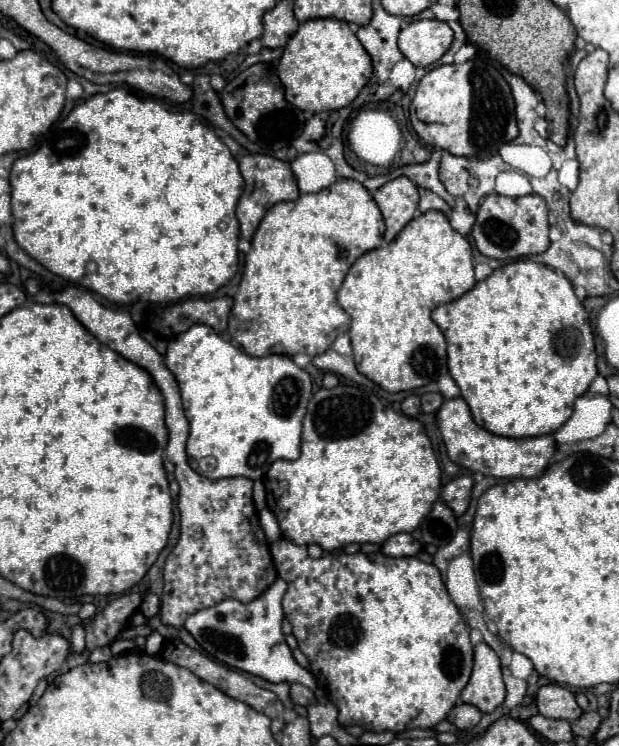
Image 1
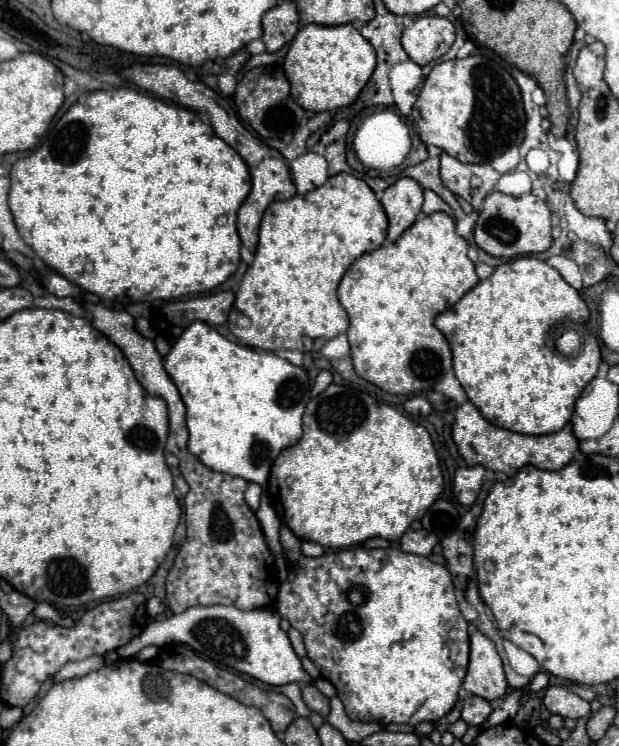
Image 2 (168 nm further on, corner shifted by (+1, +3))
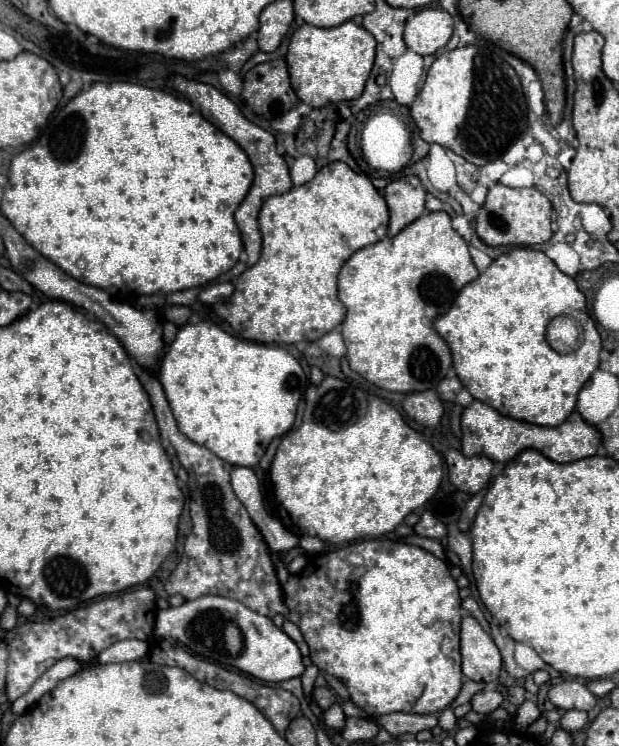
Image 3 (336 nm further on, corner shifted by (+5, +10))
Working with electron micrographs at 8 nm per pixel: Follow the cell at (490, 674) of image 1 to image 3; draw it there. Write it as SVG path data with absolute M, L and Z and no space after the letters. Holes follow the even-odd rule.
M463 617L460 629L460 653L463 657L463 675L473 681L491 683L501 671L501 653L491 635L471 617Z

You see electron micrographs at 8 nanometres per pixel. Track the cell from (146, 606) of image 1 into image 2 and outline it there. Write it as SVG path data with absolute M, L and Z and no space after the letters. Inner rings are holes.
M152 597L146 602L147 614L150 617L155 618L156 616L162 614L166 609L165 603L158 597Z

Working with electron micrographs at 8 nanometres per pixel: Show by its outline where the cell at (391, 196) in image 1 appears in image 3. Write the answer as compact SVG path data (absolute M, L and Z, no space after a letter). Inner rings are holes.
M415 175L397 179L385 187L385 201L391 215L389 237L395 237L403 227L425 213L425 195L423 183Z

